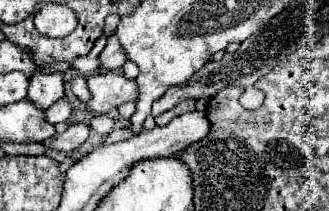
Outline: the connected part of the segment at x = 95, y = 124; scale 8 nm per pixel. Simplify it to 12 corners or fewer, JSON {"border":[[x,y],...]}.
{"border":[[93,118],[90,127],[100,134],[113,130],[114,121],[105,122],[105,118]]}

